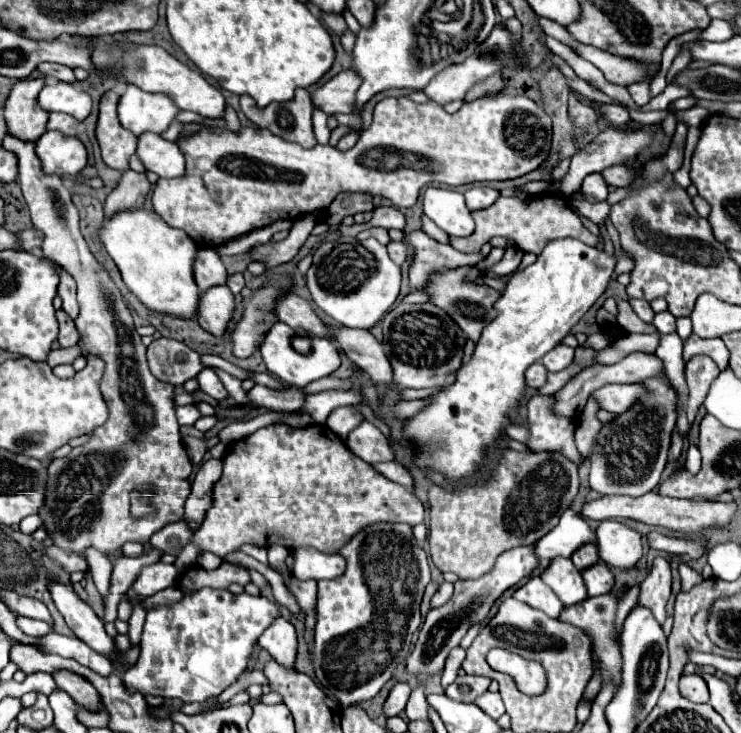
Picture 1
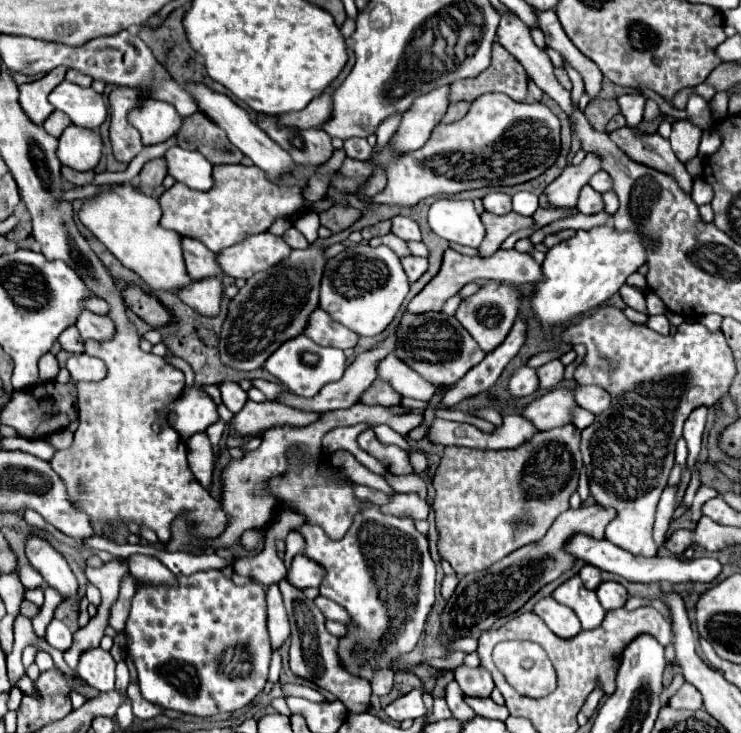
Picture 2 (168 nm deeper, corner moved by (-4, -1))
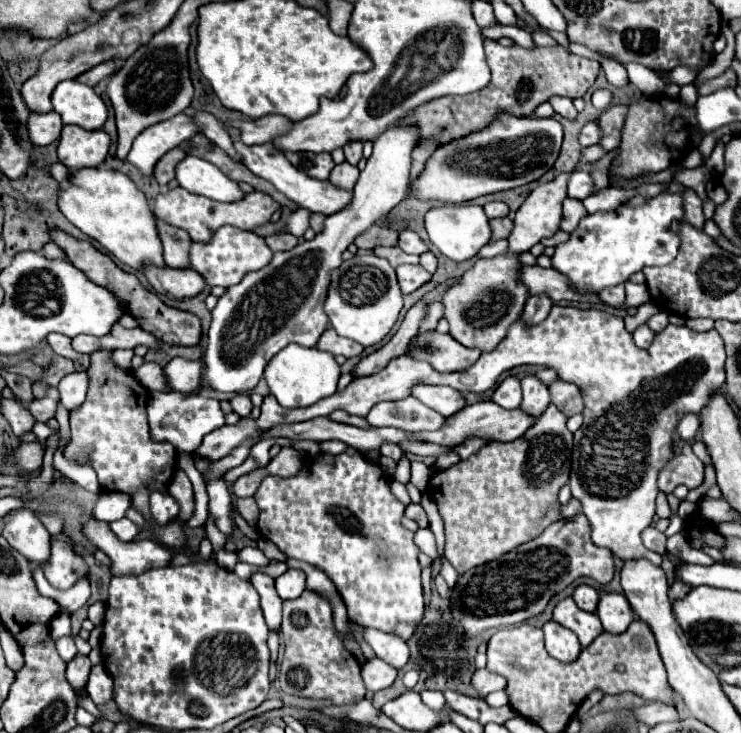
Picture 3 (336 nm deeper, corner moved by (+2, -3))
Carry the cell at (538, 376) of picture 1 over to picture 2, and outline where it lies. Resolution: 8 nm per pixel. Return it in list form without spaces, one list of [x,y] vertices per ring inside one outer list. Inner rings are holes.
[[[523,366],[519,368],[511,382],[509,382],[509,392],[513,396],[527,396],[527,394],[533,394],[535,390],[539,388],[539,380],[537,380],[537,372],[529,366]]]

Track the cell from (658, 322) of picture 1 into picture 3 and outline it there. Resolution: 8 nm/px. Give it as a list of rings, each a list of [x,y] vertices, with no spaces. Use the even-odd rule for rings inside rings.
[[[639,326],[635,332],[633,332],[633,342],[639,346],[639,348],[647,348],[651,342],[653,342],[653,336],[655,332],[649,330],[649,326]]]

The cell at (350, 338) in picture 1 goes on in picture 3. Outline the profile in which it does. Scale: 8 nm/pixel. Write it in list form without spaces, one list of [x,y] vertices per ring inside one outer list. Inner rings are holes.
[[[415,386],[413,396],[445,418],[457,414],[467,406],[463,394],[449,386]]]

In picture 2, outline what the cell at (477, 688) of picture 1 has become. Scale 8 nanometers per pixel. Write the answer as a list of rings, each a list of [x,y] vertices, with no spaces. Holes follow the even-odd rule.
[[[459,666],[453,670],[453,674],[455,674],[455,680],[459,682],[465,696],[491,696],[493,678],[485,668]]]

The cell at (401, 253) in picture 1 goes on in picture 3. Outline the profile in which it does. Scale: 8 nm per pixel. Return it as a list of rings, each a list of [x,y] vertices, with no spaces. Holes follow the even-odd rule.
[[[403,264],[403,266],[397,268],[397,280],[399,280],[399,286],[401,286],[403,294],[411,294],[419,286],[423,286],[425,282],[429,282],[431,280],[431,274],[423,266]]]

